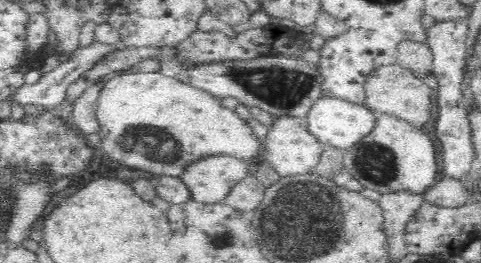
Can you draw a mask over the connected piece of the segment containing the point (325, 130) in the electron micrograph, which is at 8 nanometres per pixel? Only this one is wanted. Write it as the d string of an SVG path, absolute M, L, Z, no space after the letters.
M321 97L310 105L310 110L302 120L306 133L314 137L322 149L329 154L338 154L340 148L348 148L369 134L375 123L375 114L370 114L359 103L336 97Z

